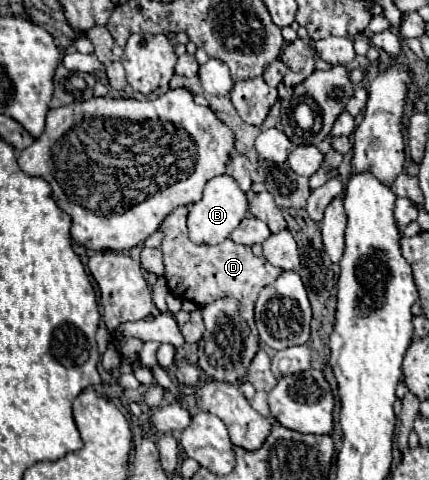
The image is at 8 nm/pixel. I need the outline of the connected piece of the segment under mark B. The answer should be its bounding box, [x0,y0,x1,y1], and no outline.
[188,175,248,245]

